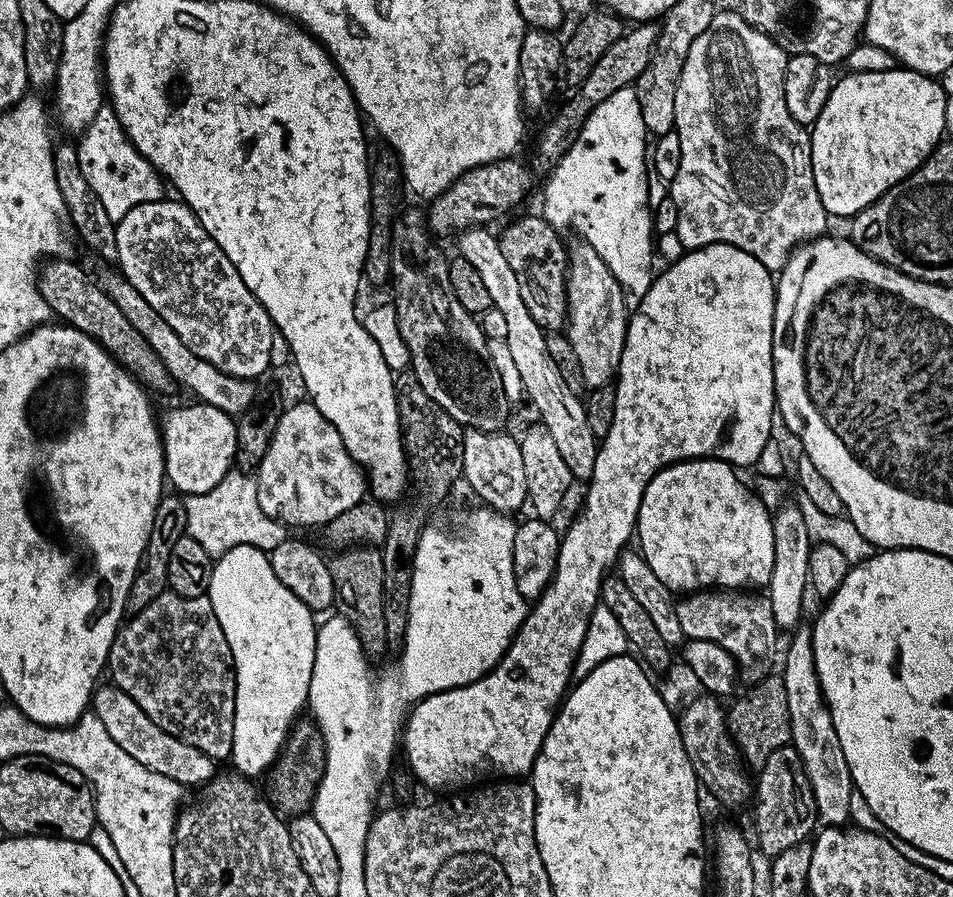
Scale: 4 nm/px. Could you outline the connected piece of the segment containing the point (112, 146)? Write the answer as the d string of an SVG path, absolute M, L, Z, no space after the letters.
M101 105L95 118L81 133L77 152L83 177L86 182L90 182L91 189L98 195L98 200L102 202L112 221L119 223L134 206L165 199L166 186L163 179L129 142L128 135L122 130L121 122L111 105Z

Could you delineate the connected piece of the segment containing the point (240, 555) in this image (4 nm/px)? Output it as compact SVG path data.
M234 546L226 554L219 556L215 563L213 563L212 577L210 578L207 595L210 598L210 606L214 606L214 614L218 618L218 626L222 626L222 634L226 634L226 642L232 651L232 665L236 667L234 742L232 743L230 764L239 775L249 778L257 778L256 776L260 775L263 777L271 769L284 748L284 741L287 740L289 732L292 731L293 724L297 723L298 717L301 715L299 712L302 710L305 711L308 702L308 691L310 690L310 678L314 670L314 654L316 653L317 617L314 615L312 609L306 606L306 602L302 602L302 598L298 598L298 594L294 594L294 590L290 590L286 586L282 586L282 582L278 582L278 574L274 574L274 566L270 566L268 558L269 553L263 552L261 548L255 548L254 546Z

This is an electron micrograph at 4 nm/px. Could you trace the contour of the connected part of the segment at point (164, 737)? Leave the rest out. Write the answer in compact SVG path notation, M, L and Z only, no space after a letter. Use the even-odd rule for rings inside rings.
M100 686L93 691L90 701L91 711L102 720L110 738L114 738L114 742L118 742L118 746L122 746L122 750L126 750L126 754L130 754L130 758L134 758L134 762L142 762L142 766L146 766L146 770L154 770L154 774L162 774L166 778L178 782L181 786L189 786L188 784L203 786L217 775L217 761L202 754L202 750L174 738L174 734L166 734L166 730L159 728L140 709L138 702L134 702L134 698L130 698L120 688L107 687Z

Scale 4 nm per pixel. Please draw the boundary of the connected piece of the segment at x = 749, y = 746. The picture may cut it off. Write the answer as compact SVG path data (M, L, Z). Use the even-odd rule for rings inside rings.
M783 675L768 676L756 684L741 700L733 699L727 709L728 732L739 749L743 763L749 769L758 770L766 766L766 758L782 746L790 743L790 702L786 702L786 686ZM752 767L752 768L751 768Z

